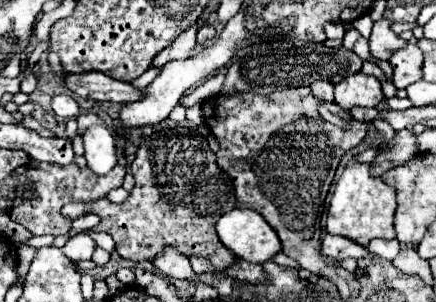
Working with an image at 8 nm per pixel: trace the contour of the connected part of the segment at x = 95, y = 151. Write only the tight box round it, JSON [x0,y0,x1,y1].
[83,126,117,176]

